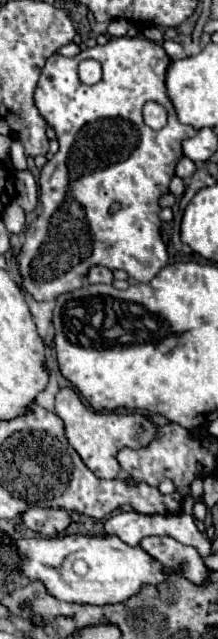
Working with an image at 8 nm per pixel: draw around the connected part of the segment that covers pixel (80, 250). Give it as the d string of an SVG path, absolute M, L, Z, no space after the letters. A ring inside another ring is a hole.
M121 36L111 38L105 46L95 46L79 52L75 58L65 58L53 54L41 70L33 100L39 114L55 130L59 140L59 152L43 166L39 176L39 202L41 214L33 220L25 232L25 244L19 254L19 272L23 278L23 288L33 296L33 300L55 300L59 294L77 290L85 284L85 276L91 266L101 264L109 270L125 270L137 282L149 282L169 260L167 246L161 240L161 220L159 220L159 198L169 192L169 182L175 174L175 164L183 156L181 140L195 136L191 126L177 120L175 108L167 98L165 74L171 58L163 46L143 38L143 36ZM93 58L103 68L103 78L95 86L87 86L79 80L77 66L81 60ZM157 102L167 110L167 126L161 130L151 130L143 122L143 104ZM121 202L117 214L109 214L109 206Z

